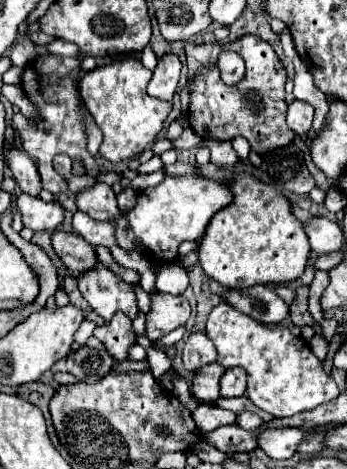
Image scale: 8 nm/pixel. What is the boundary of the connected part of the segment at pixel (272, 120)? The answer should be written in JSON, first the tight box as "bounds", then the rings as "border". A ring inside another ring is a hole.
{"bounds":[186,35,294,155],"border":[[[244,35],[232,43],[186,43],[186,57],[188,57],[188,77],[186,85],[190,87],[190,107],[188,107],[188,121],[196,135],[202,139],[216,139],[216,141],[232,141],[234,137],[242,135],[248,139],[252,151],[264,155],[268,151],[280,149],[282,145],[290,145],[294,141],[294,133],[286,125],[286,101],[284,101],[284,83],[286,71],[282,61],[274,53],[274,49],[256,35]],[[220,51],[236,51],[246,63],[246,75],[240,83],[228,87],[222,83],[216,59]],[[248,95],[258,95],[264,103],[262,109],[252,109],[246,101]]]}

